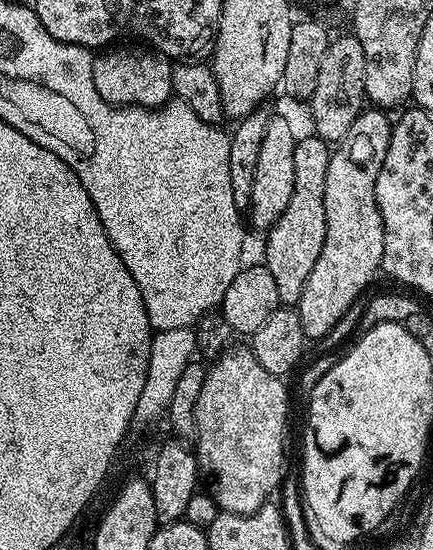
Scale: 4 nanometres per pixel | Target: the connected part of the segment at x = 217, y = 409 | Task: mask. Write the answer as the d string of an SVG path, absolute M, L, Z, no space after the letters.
M229 346L223 355L219 356L208 367L208 376L206 385L202 385L202 394L198 396L198 405L196 406L196 434L194 436L194 454L196 456L196 465L200 468L200 474L206 480L208 478L207 490L215 501L220 511L229 511L235 515L249 515L254 513L273 498L272 494L280 487L280 482L284 479L284 430L288 427L288 391L284 388L285 380L274 373L266 373L262 365L258 365L258 357L247 346L236 347Z

